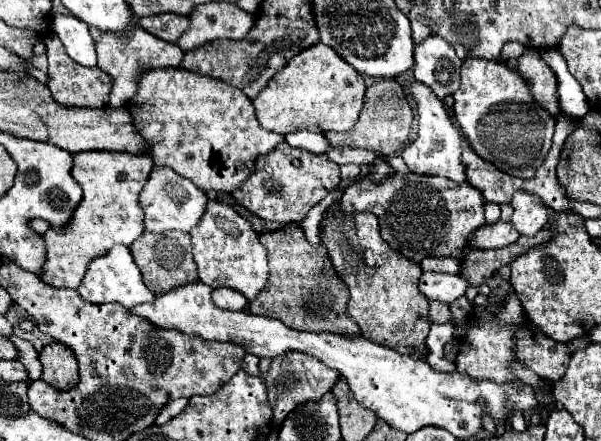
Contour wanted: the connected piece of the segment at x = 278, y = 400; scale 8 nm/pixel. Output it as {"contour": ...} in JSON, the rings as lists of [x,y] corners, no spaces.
{"contour":[[[289,351],[283,357],[273,359],[269,375],[265,379],[265,385],[269,391],[269,403],[273,409],[273,423],[281,425],[281,421],[287,417],[287,413],[293,411],[299,403],[319,401],[327,391],[333,389],[337,375],[339,373],[335,369],[329,369],[319,359],[299,353],[299,351]]]}

